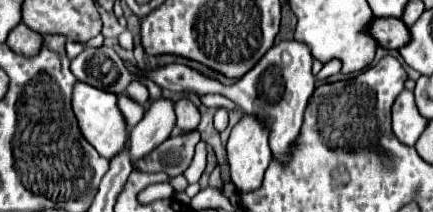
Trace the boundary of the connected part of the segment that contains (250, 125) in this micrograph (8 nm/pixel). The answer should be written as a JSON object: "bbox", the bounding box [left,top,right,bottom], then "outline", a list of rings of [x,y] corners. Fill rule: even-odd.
{"bbox":[226,114,272,192],"outline":[[[242,114],[232,128],[226,152],[230,176],[238,192],[250,192],[262,184],[262,176],[272,158],[268,136],[270,128],[264,128],[264,124],[250,114]]]}

